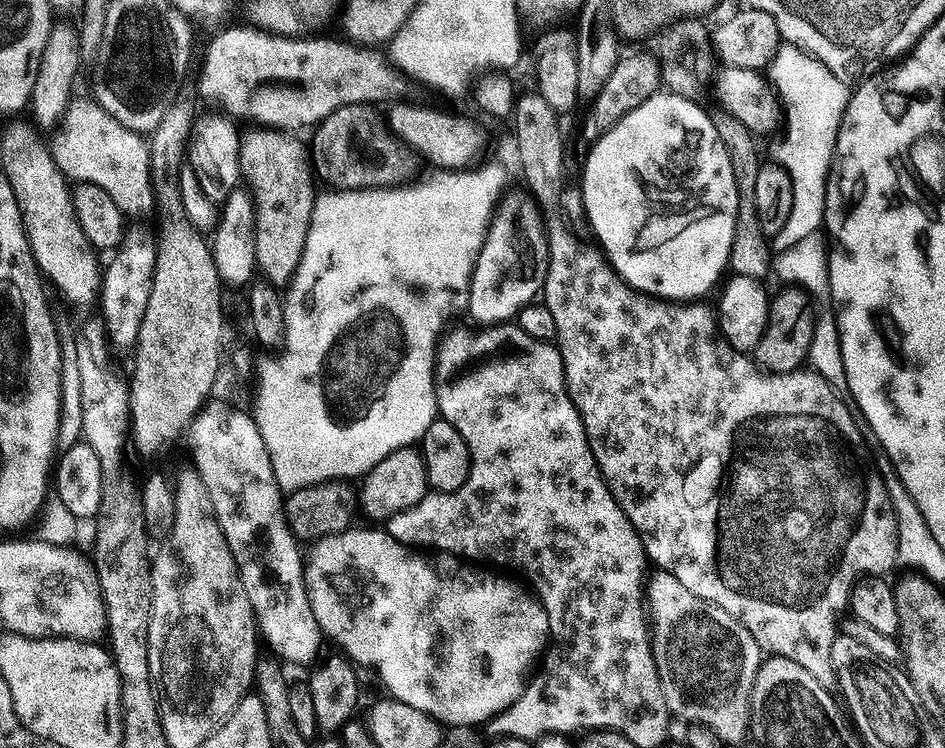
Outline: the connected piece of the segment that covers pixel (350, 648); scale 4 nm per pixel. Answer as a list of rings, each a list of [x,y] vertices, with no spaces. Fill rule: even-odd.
[[[348,526],[343,532],[334,533],[329,536],[321,536],[320,539],[317,539],[315,543],[311,545],[312,553],[307,553],[306,563],[304,565],[304,584],[308,588],[308,601],[310,602],[310,606],[312,607],[312,613],[314,614],[314,618],[316,619],[316,625],[321,628],[321,631],[328,637],[328,635],[332,638],[336,638],[342,647],[343,655],[347,656],[349,660],[355,662],[357,665],[363,666],[363,664],[369,664],[370,667],[376,668],[376,672],[380,675],[380,680],[382,683],[388,687],[387,695],[394,700],[401,700],[402,702],[406,702],[410,706],[414,706],[414,710],[422,710],[426,714],[430,714],[436,720],[443,722],[445,725],[448,724],[458,724],[460,722],[476,722],[480,718],[482,720],[491,719],[496,715],[497,712],[503,712],[505,708],[509,708],[511,704],[514,703],[518,697],[520,697],[520,693],[524,690],[524,685],[526,683],[526,675],[524,676],[524,671],[527,670],[528,667],[532,664],[532,659],[539,657],[541,653],[545,651],[549,647],[550,644],[550,633],[548,630],[548,615],[546,614],[546,610],[544,609],[543,604],[540,603],[539,599],[523,583],[515,584],[512,580],[507,580],[504,576],[495,576],[492,571],[484,566],[477,566],[475,563],[469,562],[461,557],[453,556],[451,554],[440,554],[435,558],[436,560],[436,568],[431,564],[430,561],[427,560],[425,553],[423,551],[417,550],[415,547],[409,546],[407,544],[403,544],[402,542],[398,542],[393,538],[388,531],[378,529],[376,526],[368,526],[372,528],[354,528],[355,526]]]

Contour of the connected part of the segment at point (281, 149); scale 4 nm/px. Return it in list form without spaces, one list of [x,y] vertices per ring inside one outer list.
[[[252,130],[240,141],[243,171],[255,186],[256,267],[259,275],[277,290],[292,283],[314,218],[314,180],[305,159],[306,144],[288,136],[291,135],[276,130]]]

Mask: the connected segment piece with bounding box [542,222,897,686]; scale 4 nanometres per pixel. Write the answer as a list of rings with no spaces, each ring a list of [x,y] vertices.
[[[549,223],[546,228],[546,235],[548,237],[548,266],[544,274],[544,286],[542,289],[542,303],[545,308],[550,310],[550,314],[554,314],[554,324],[556,326],[556,338],[555,345],[560,349],[560,357],[564,363],[564,385],[568,388],[568,397],[574,402],[574,406],[578,410],[580,415],[580,421],[584,427],[584,433],[588,439],[588,445],[592,451],[592,457],[596,460],[596,465],[600,471],[600,476],[606,482],[606,486],[612,492],[612,496],[618,502],[618,506],[626,514],[626,518],[633,524],[640,534],[640,539],[644,542],[644,555],[649,561],[652,560],[656,563],[655,567],[661,572],[669,572],[674,574],[674,578],[678,578],[678,582],[682,582],[682,586],[686,586],[686,590],[690,590],[690,594],[698,594],[698,598],[702,598],[706,602],[710,602],[714,606],[718,606],[722,610],[726,610],[726,614],[730,614],[738,622],[742,622],[742,626],[746,626],[746,630],[750,630],[750,634],[754,638],[754,642],[758,642],[758,646],[765,653],[773,656],[781,656],[782,658],[788,658],[793,662],[798,662],[798,665],[804,666],[810,674],[814,674],[814,678],[818,678],[818,682],[822,682],[826,686],[831,685],[834,680],[834,673],[832,671],[832,659],[830,658],[830,650],[832,649],[832,642],[838,635],[838,621],[841,619],[842,613],[849,607],[852,599],[852,589],[856,587],[858,581],[861,578],[880,578],[892,568],[892,564],[897,563],[896,559],[896,518],[886,518],[886,516],[878,516],[876,508],[870,506],[866,510],[866,516],[864,516],[864,522],[860,526],[860,530],[854,534],[852,542],[850,542],[850,550],[852,550],[852,570],[854,574],[850,572],[840,572],[836,568],[836,564],[832,562],[838,546],[840,544],[838,540],[840,534],[830,534],[830,528],[832,524],[836,522],[838,524],[838,518],[834,518],[838,512],[834,512],[834,502],[842,500],[838,498],[836,494],[840,494],[840,490],[848,490],[848,482],[844,482],[844,478],[848,478],[848,474],[854,474],[854,468],[858,466],[866,466],[866,462],[854,462],[852,464],[852,472],[850,472],[850,462],[858,456],[870,456],[869,449],[866,447],[864,442],[864,432],[862,431],[861,425],[858,423],[857,417],[854,415],[853,409],[840,401],[842,398],[841,393],[823,378],[816,374],[812,370],[797,370],[794,372],[765,372],[763,368],[759,367],[751,355],[734,350],[724,340],[724,337],[720,335],[718,331],[718,325],[713,309],[708,308],[704,305],[704,302],[669,302],[667,300],[661,300],[654,296],[646,296],[642,292],[636,291],[635,288],[630,288],[627,283],[612,269],[612,265],[608,263],[608,257],[604,255],[603,251],[595,243],[589,242],[589,244],[583,244],[578,237],[575,236],[575,231],[570,230],[569,232],[560,232],[560,228],[556,227],[555,223]]]

